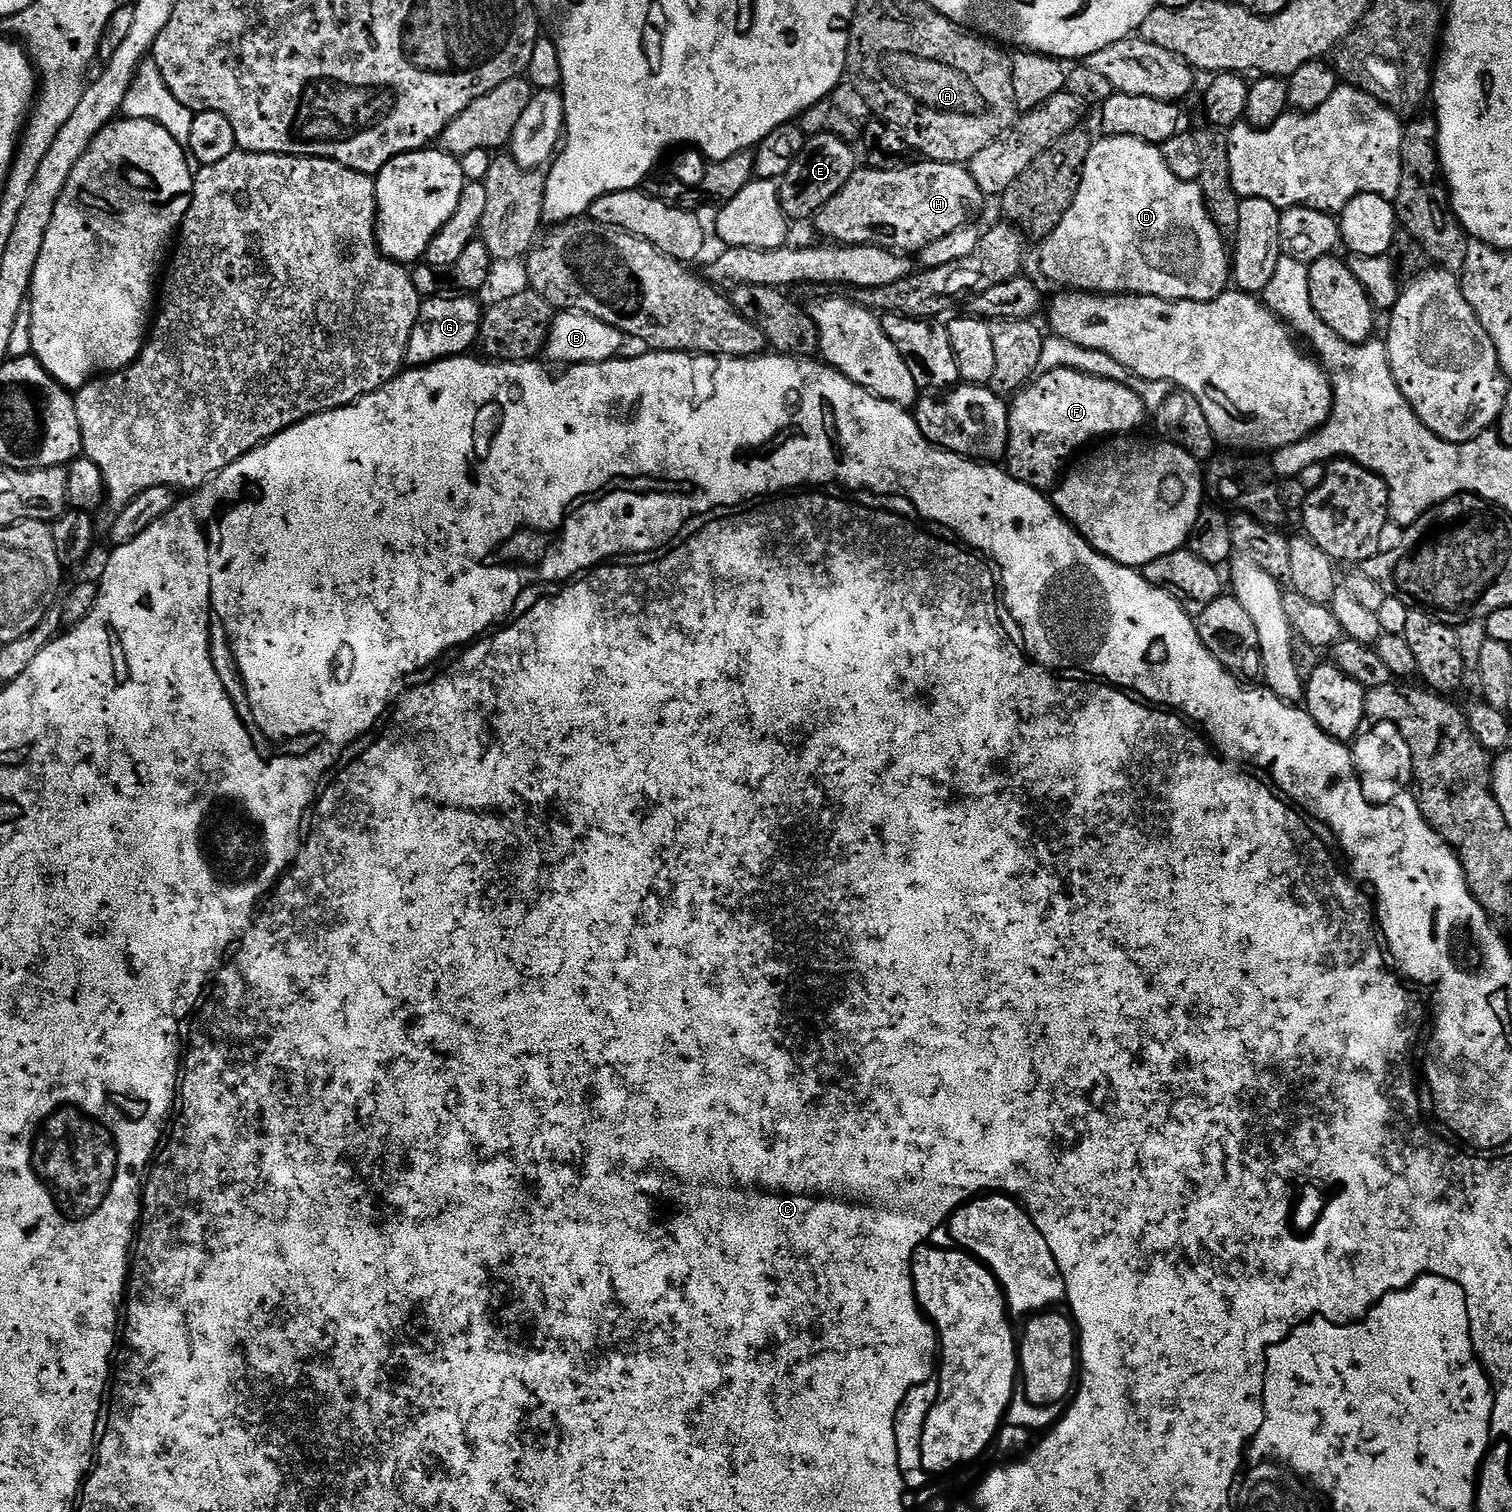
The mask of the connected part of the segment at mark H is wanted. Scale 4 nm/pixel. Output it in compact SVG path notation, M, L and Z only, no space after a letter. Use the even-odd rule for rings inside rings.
M921 159L920 164L909 163L902 170L878 170L867 166L861 167L848 179L846 186L826 202L814 217L816 228L825 236L825 241L835 242L840 246L854 244L875 244L877 248L891 248L901 254L916 254L921 248L954 234L954 230L965 227L968 220L986 203L982 190L963 164L943 164L937 160Z

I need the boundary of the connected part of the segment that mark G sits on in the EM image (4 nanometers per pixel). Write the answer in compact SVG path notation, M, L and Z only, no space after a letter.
M468 294L456 296L432 296L420 305L420 316L416 320L414 330L410 330L410 342L404 355L405 365L409 369L425 368L428 364L436 364L439 360L451 360L454 356L471 353L480 339L480 318L482 304L479 299Z

